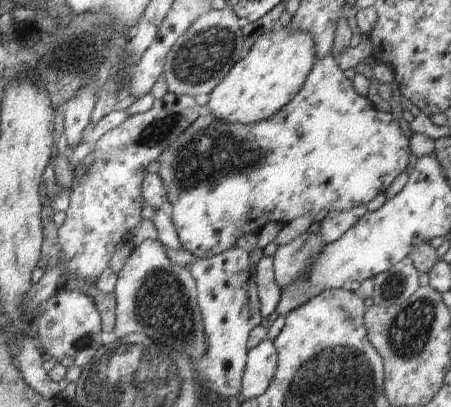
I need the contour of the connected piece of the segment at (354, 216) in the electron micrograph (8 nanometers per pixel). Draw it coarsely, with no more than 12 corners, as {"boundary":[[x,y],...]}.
{"boundary":[[367,206],[329,212],[319,223],[325,245],[339,239]]}

